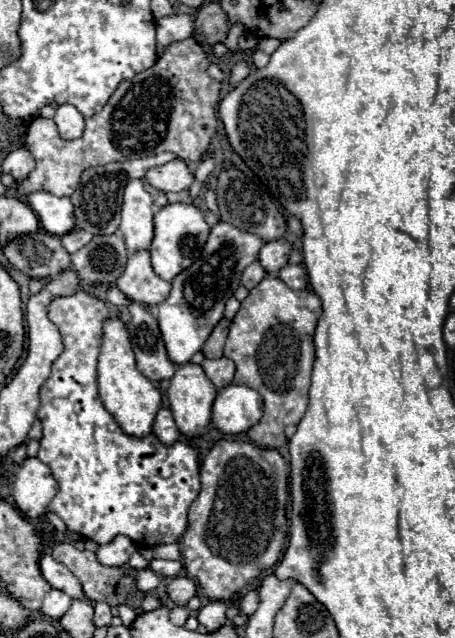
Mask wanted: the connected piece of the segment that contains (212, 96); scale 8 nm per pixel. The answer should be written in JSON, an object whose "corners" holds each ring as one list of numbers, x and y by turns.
{"corners":[[192,36,172,44,170,48,166,48,164,56,156,60,152,68,136,74,132,80,124,80,110,96,106,106,98,114,86,120,84,134,76,140,62,140,60,134,56,132,54,120,34,118,26,128,26,146,36,158,36,168,30,172,26,180,20,182,18,194,24,196,34,190,46,190,56,196,70,196,86,168,104,166,110,162,134,160,134,158,148,158,160,152,172,152,190,164,200,162,212,136,216,134,216,124,218,124,216,106,220,100,220,82,216,82,206,74,208,64,210,64,210,56,200,48,200,44]]}

